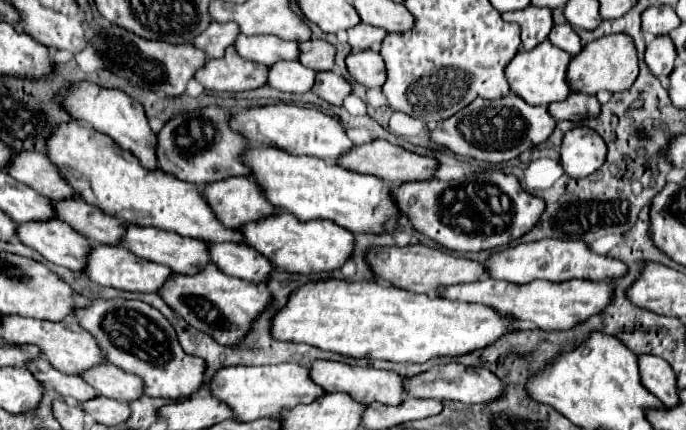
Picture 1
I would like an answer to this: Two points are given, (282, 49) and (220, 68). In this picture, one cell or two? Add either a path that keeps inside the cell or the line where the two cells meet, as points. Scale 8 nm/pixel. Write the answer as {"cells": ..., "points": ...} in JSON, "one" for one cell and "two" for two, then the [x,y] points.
{"cells":"two","points":[[234,46],[234,48],[239,52],[239,55],[243,57],[243,59],[248,59],[249,61],[255,61],[255,63],[270,66]]}

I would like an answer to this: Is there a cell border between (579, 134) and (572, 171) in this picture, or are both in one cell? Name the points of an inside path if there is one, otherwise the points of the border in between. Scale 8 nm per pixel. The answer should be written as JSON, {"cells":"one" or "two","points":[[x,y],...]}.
{"cells":"one","points":[[571,156]]}

